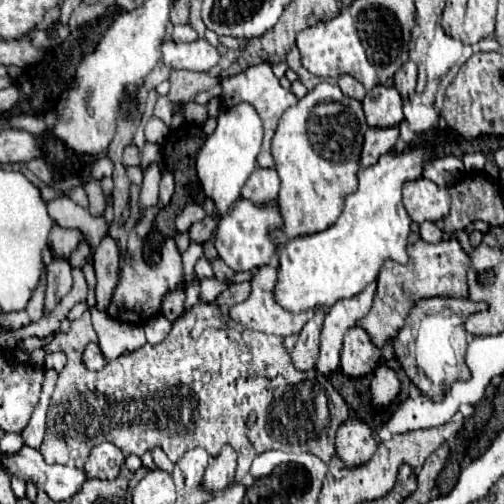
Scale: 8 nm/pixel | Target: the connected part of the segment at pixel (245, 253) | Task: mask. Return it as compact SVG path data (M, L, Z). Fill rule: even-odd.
M241 198L219 220L215 248L229 268L233 268L235 272L249 272L253 268L259 268L259 266L265 266L265 264L271 262L271 258L277 252L277 246L271 240L269 232L273 232L275 228L281 228L281 226L283 226L283 218L281 218L277 202L255 204L251 200Z

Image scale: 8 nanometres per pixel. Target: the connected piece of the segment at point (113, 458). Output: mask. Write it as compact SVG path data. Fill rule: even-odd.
M103 442L95 448L91 448L87 464L83 466L83 470L87 472L89 478L115 480L123 462L125 462L123 452L119 448L115 448L111 442Z

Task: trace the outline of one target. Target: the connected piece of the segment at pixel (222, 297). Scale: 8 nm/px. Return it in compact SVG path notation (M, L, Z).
M241 282L241 284L231 284L227 290L223 290L213 304L219 304L219 306L233 306L237 302L243 302L251 292L251 286L249 282Z

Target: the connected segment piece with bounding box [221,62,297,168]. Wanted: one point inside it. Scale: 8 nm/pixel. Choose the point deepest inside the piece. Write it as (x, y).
(257, 85)

